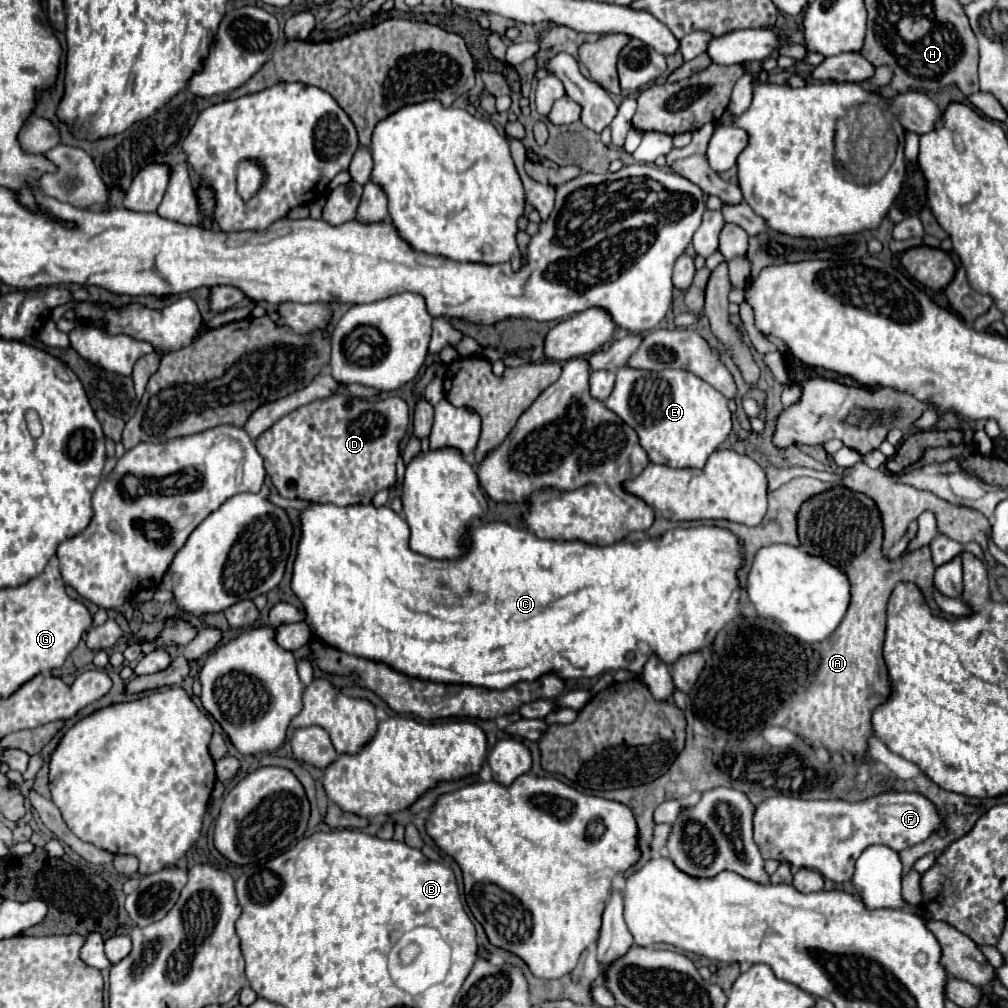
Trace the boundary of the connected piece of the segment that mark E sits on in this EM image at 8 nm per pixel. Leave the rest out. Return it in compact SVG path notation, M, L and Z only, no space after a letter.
M622 367L616 371L616 385L604 405L624 423L636 429L640 445L652 463L672 469L702 469L708 457L732 431L728 399L712 385L684 369L640 371Z

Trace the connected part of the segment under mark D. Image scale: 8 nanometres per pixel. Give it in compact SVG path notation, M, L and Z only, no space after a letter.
M336 393L284 415L258 437L256 449L264 457L266 471L282 497L332 505L366 505L378 491L394 485L398 445L408 423L410 411L400 397L368 401Z

